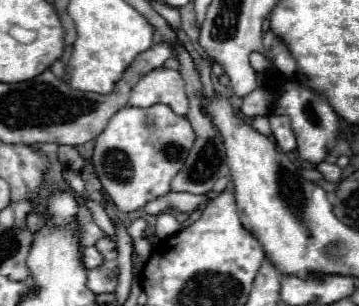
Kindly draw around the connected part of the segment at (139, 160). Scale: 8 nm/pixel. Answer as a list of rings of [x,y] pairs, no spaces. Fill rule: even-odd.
[[[165,104],[149,108],[121,108],[97,136],[93,150],[95,174],[121,212],[135,212],[147,202],[165,196],[177,170],[183,168],[185,158],[195,142],[195,132],[185,116],[177,116]]]

